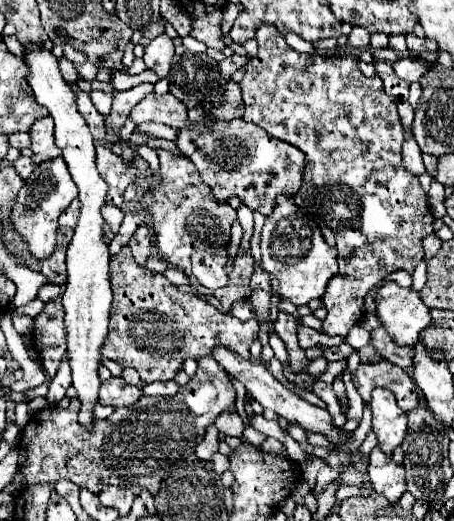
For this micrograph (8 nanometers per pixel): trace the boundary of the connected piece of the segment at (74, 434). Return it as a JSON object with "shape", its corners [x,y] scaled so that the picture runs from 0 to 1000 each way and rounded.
{"shape":[[[443,685],[434,716],[394,750],[403,774],[372,774],[372,762],[324,762],[289,781],[253,785],[236,804],[205,808],[200,827],[174,816],[174,766],[161,766],[148,785],[108,777],[68,797],[64,816],[42,843],[42,896],[59,916],[59,931],[126,927],[130,919],[161,923],[218,950],[231,931],[258,935],[324,935],[341,950],[359,912],[394,885],[425,873],[425,862],[447,843],[456,816],[504,781],[518,777],[518,747],[504,720],[465,685]]]}

